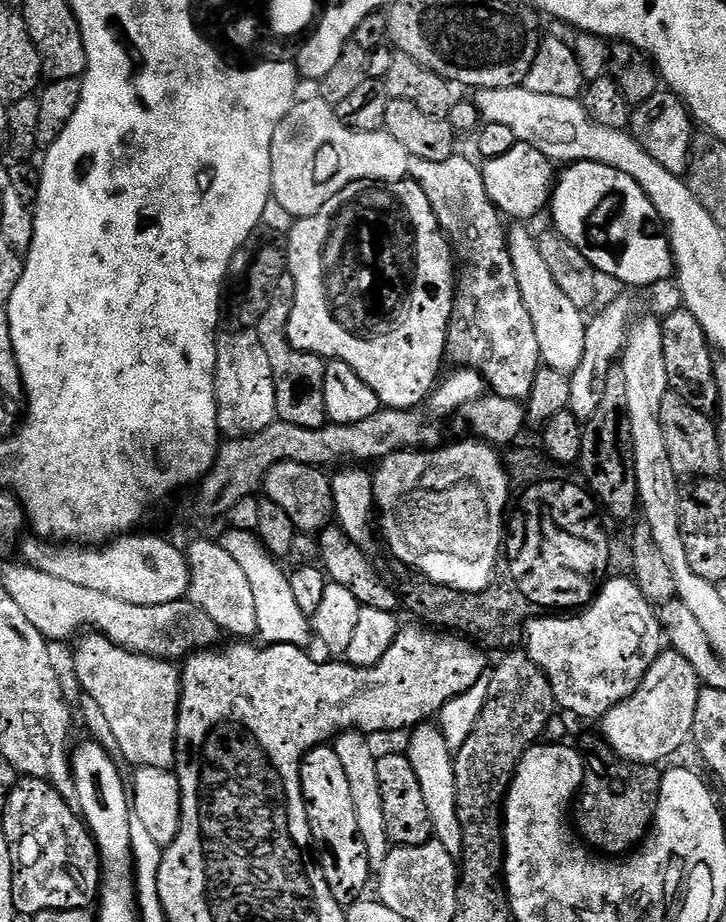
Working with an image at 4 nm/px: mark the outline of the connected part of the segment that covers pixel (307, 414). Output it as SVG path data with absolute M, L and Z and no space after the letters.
M285 274L278 282L270 302L259 313L254 330L262 342L262 350L266 350L266 358L270 358L270 370L274 370L276 383L276 414L283 423L302 426L303 428L323 428L329 423L326 414L326 363L323 356L315 356L313 352L298 350L288 337L290 314L294 310L296 287L294 278Z

